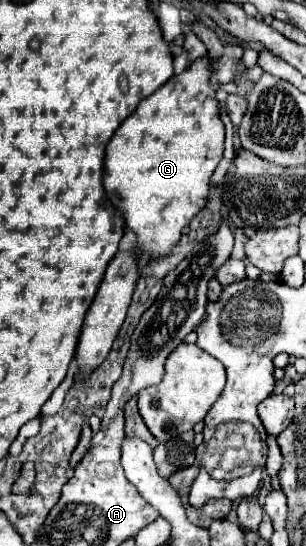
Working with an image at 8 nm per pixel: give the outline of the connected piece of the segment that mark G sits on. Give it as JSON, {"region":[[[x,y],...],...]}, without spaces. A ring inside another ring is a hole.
{"region":[[[204,55],[200,57],[200,61],[192,61],[192,65],[188,69],[184,69],[182,73],[178,73],[172,79],[166,81],[166,85],[162,85],[160,89],[156,89],[156,93],[152,93],[150,97],[144,97],[144,101],[140,101],[140,105],[136,107],[136,113],[130,113],[128,119],[124,119],[120,123],[120,127],[116,129],[116,133],[112,135],[108,147],[106,147],[106,161],[104,161],[104,189],[106,189],[106,195],[108,199],[112,201],[112,205],[116,209],[122,211],[124,219],[126,219],[126,227],[130,227],[136,237],[138,237],[138,255],[142,257],[144,253],[150,255],[150,257],[164,257],[170,253],[172,245],[182,237],[184,229],[188,227],[190,219],[206,205],[206,197],[208,197],[208,183],[210,183],[210,177],[216,169],[216,165],[220,163],[222,159],[222,151],[224,151],[224,123],[220,119],[220,105],[218,105],[218,99],[216,99],[216,89],[212,87],[212,57]]]}

